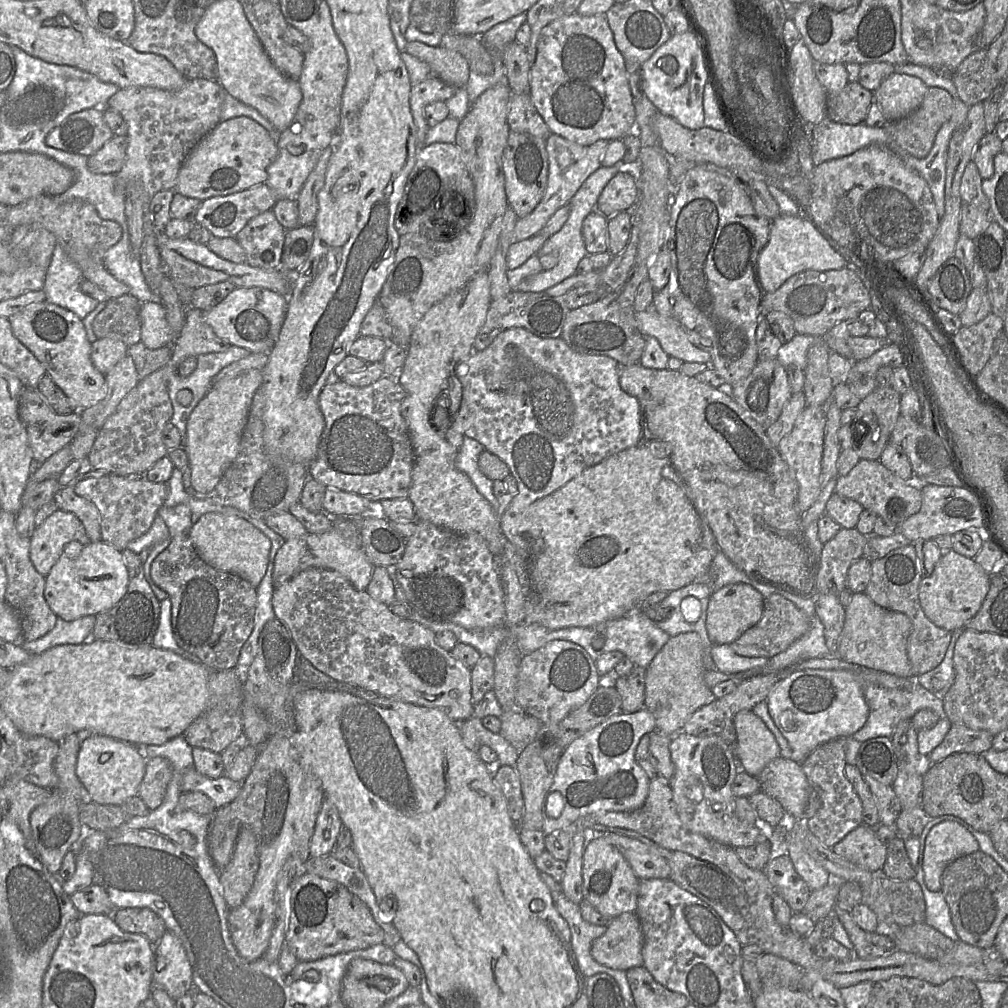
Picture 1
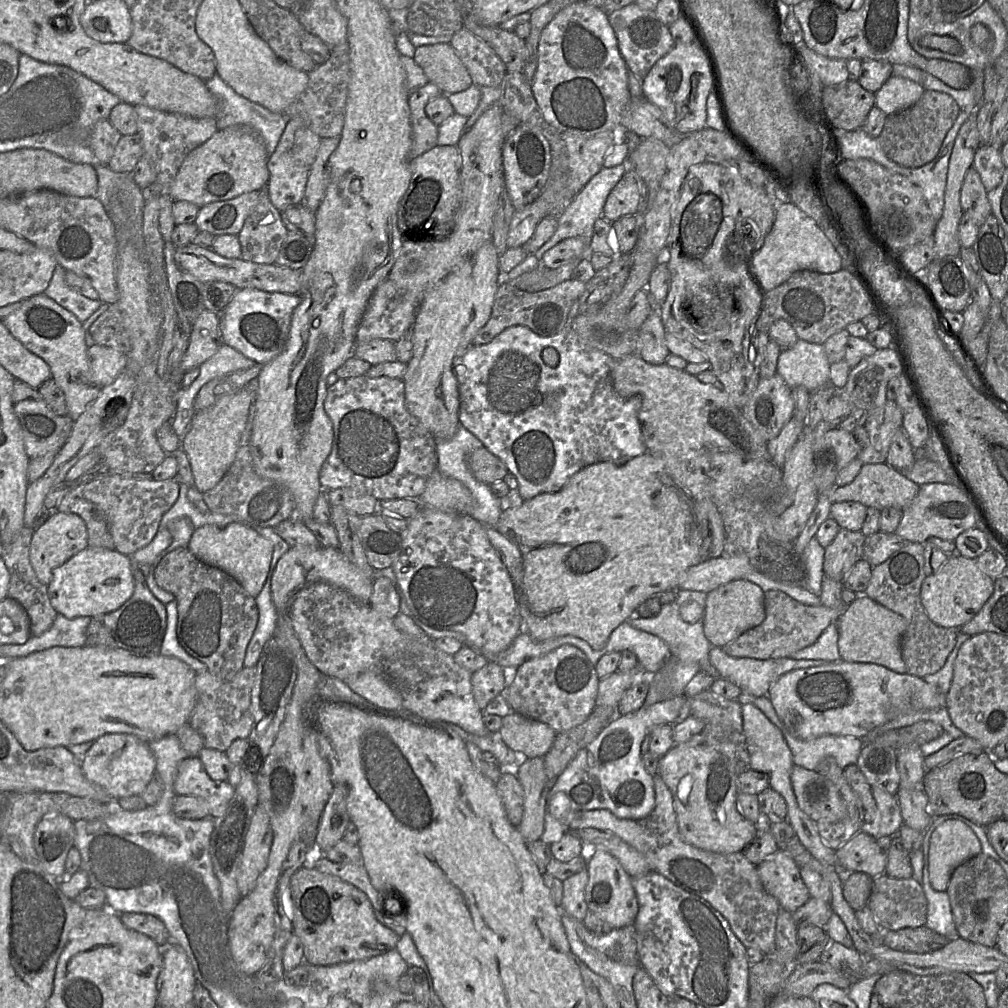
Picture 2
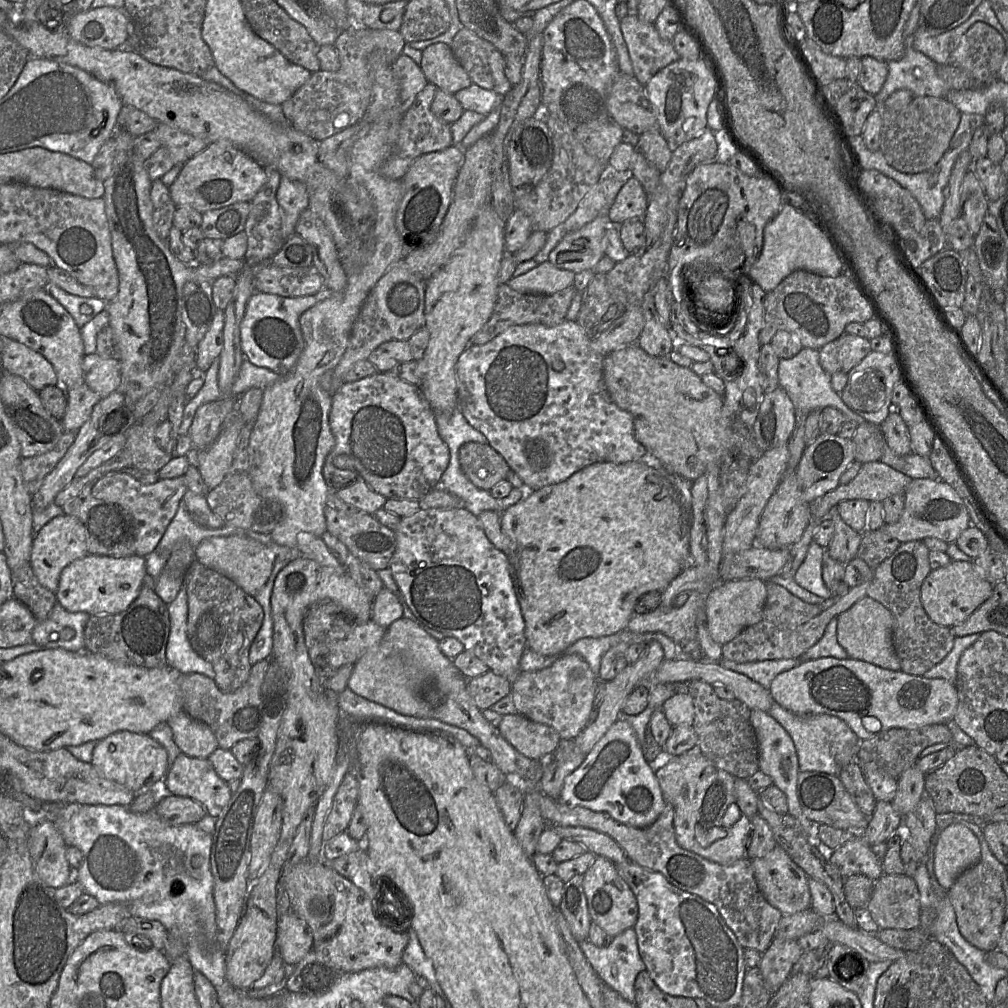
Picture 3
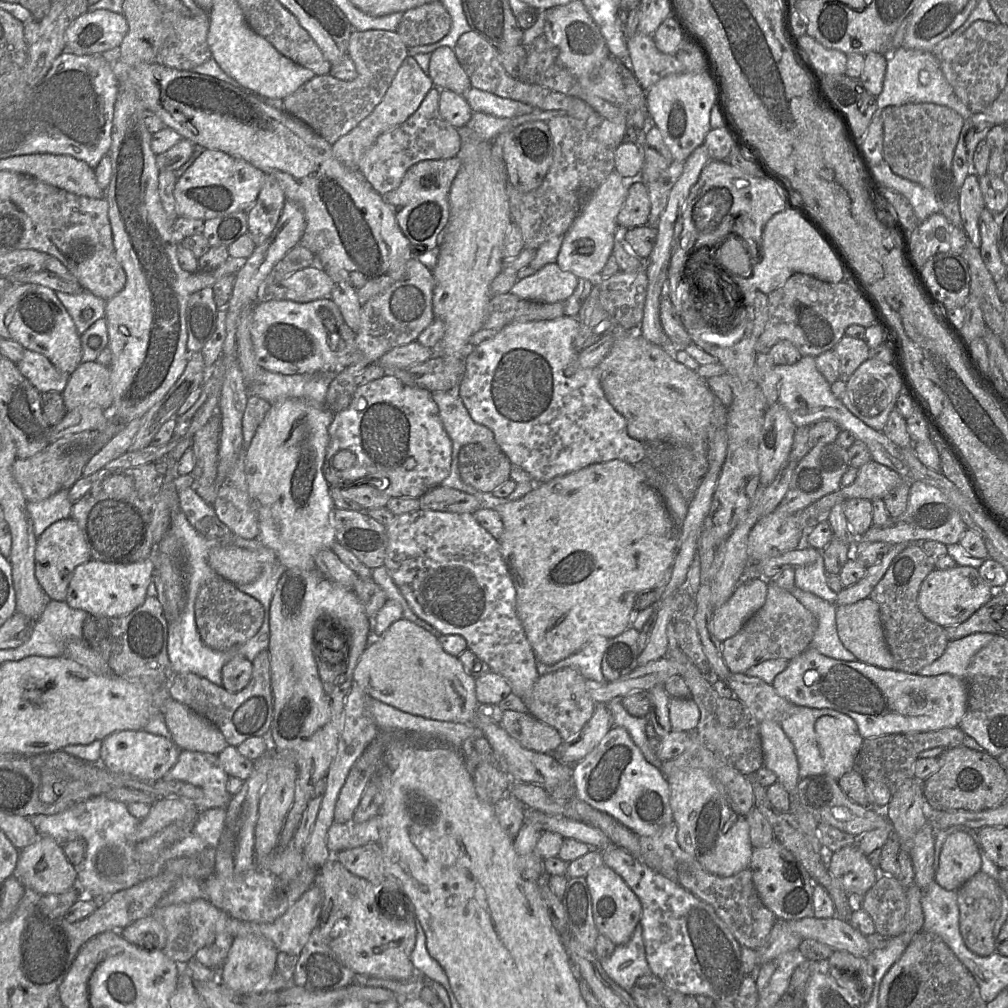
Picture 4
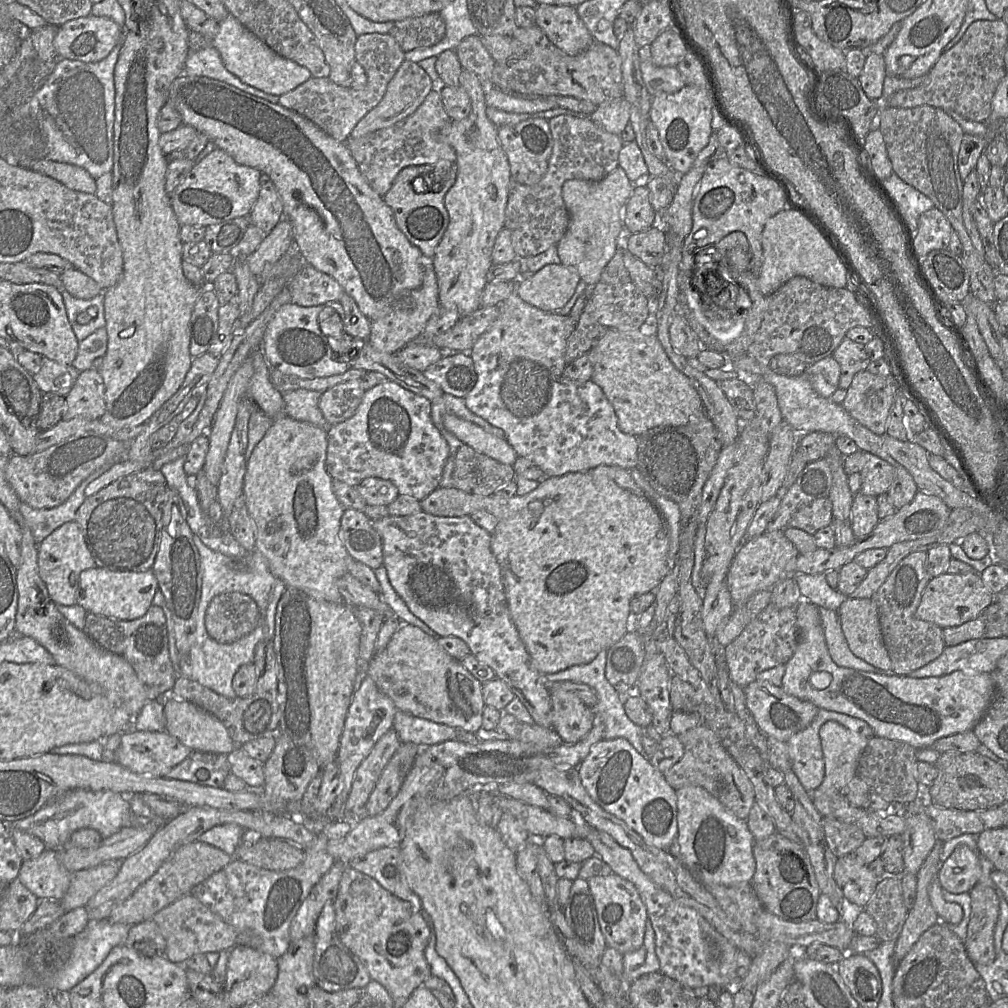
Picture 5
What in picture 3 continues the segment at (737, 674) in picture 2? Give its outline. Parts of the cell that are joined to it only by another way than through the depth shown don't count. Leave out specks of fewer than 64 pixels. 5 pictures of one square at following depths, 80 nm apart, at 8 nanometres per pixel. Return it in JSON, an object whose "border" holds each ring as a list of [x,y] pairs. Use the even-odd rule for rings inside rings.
{"border":[[[724,658],[718,661],[722,667],[745,675],[766,689],[770,688],[772,680],[778,674],[797,666],[801,662],[799,659],[773,659],[737,663]]]}

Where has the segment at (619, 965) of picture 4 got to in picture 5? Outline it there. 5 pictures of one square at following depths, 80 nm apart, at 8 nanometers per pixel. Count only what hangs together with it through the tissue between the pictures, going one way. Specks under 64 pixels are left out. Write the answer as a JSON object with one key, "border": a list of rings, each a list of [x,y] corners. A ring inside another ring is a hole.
{"border":[[[647,919],[642,946],[623,955],[621,980],[625,985],[649,973],[659,972],[660,963],[655,952],[655,933],[651,921]]]}

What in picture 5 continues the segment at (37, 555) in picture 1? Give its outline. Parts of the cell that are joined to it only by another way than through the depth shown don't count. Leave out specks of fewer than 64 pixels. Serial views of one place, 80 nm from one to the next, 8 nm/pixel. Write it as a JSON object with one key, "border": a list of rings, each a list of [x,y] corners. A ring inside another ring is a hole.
{"border":[[[76,521],[64,523],[38,545],[39,575],[51,599],[57,605],[76,605],[79,576],[82,571],[95,567],[97,564],[87,546],[81,527]]]}

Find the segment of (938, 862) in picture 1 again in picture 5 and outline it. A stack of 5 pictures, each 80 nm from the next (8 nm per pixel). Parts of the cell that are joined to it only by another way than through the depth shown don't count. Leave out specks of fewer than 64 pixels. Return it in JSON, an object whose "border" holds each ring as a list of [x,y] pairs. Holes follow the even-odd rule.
{"border":[[[957,846],[944,862],[938,865],[937,876],[945,890],[958,894],[970,892],[981,878],[978,856],[967,846]]]}

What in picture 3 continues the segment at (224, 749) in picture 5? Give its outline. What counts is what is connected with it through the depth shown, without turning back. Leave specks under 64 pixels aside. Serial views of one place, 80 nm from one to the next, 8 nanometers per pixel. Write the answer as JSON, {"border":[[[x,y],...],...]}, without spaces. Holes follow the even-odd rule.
{"border":[[[185,711],[171,717],[167,724],[173,732],[175,744],[188,756],[207,759],[218,748],[210,727],[191,718]]]}

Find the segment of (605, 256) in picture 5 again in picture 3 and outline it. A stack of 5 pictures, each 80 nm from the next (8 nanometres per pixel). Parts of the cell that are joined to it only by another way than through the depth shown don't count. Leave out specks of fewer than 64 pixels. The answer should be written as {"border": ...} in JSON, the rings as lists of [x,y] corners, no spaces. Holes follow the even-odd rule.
{"border":[[[608,213],[600,214],[582,228],[567,234],[550,252],[548,261],[575,274],[594,270],[605,256],[603,237],[610,224]]]}

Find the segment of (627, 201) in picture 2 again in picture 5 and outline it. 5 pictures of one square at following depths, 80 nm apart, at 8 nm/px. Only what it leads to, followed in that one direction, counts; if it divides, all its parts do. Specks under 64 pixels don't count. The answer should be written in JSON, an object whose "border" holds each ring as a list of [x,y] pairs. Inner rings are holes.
{"border":[[[635,187],[623,209],[623,225],[631,233],[638,233],[653,226],[657,213],[650,201],[647,187]]]}

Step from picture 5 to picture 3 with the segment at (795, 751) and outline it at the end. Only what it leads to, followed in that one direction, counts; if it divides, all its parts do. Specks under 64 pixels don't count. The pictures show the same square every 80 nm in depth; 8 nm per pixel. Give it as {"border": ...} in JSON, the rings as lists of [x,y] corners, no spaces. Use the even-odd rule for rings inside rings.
{"border":[[[773,703],[767,712],[773,717],[791,737],[797,757],[799,771],[817,771],[831,775],[838,775],[841,768],[832,756],[830,743],[833,738],[841,741],[856,743],[859,746],[860,739],[843,720],[828,714],[799,715],[786,710],[777,703]]]}

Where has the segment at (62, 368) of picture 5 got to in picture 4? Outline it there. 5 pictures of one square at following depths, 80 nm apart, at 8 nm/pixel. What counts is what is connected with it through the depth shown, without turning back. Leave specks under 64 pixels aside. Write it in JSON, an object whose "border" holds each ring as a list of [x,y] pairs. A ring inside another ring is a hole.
{"border":[[[28,349],[24,350],[22,360],[16,365],[40,393],[63,393],[70,378],[70,374],[59,370],[46,356]]]}

